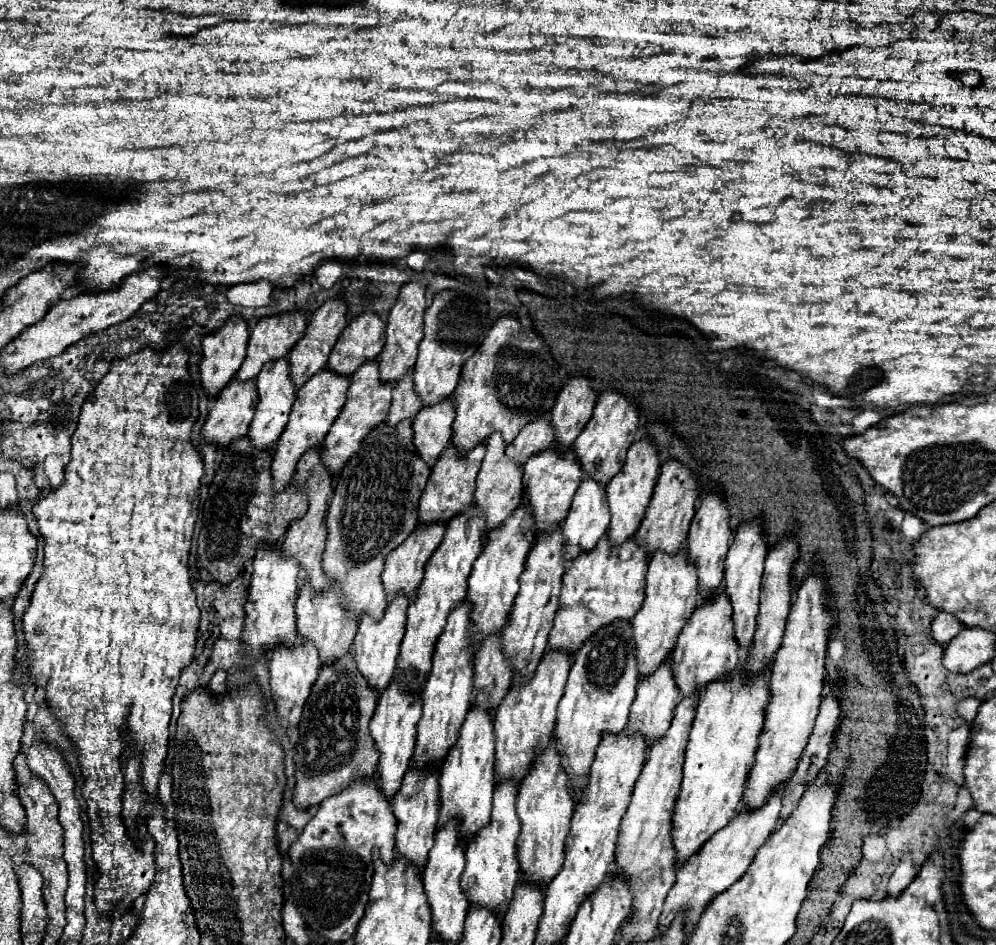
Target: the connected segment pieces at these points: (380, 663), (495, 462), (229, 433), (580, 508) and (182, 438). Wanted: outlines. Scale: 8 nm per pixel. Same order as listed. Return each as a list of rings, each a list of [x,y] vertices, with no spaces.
[[[396,594],[396,598],[388,604],[388,608],[380,620],[372,620],[372,616],[360,618],[360,628],[354,638],[352,650],[356,654],[358,670],[364,674],[364,678],[368,678],[370,686],[376,692],[382,692],[396,672],[396,660],[400,654],[400,644],[402,644],[404,626],[406,626],[406,608],[408,608],[406,594]]]
[[[494,432],[488,442],[486,442],[488,450],[486,450],[486,456],[484,456],[484,462],[482,462],[482,468],[478,472],[478,480],[476,480],[476,504],[480,508],[480,512],[486,516],[486,528],[492,530],[496,528],[498,524],[502,524],[508,514],[522,502],[522,494],[524,494],[524,484],[522,484],[522,478],[524,478],[524,468],[516,462],[512,462],[512,458],[506,456],[506,442],[502,438],[500,432]]]
[[[238,380],[228,382],[214,400],[214,406],[204,424],[204,440],[228,446],[232,440],[244,436],[256,412],[256,382]]]
[[[592,476],[584,478],[574,494],[570,512],[562,522],[566,538],[566,558],[572,560],[580,552],[596,546],[600,536],[608,530],[610,512],[606,502],[606,486]]]
[[[176,342],[168,346],[162,352],[152,350],[146,346],[144,350],[130,354],[128,358],[114,358],[110,364],[108,374],[100,380],[100,384],[92,390],[92,394],[82,404],[82,412],[78,418],[76,432],[72,434],[72,458],[64,470],[64,480],[58,488],[46,488],[38,496],[38,504],[32,508],[32,514],[38,520],[38,530],[44,536],[44,572],[40,580],[34,586],[30,606],[24,614],[24,634],[28,640],[30,656],[28,656],[28,668],[34,678],[36,686],[42,686],[46,690],[46,698],[50,706],[54,708],[56,718],[60,718],[66,724],[66,734],[72,738],[80,752],[80,768],[86,778],[86,784],[82,788],[82,796],[88,804],[88,818],[90,818],[90,830],[92,830],[92,856],[98,864],[98,870],[104,878],[98,878],[96,882],[96,908],[102,914],[112,912],[118,902],[124,902],[124,908],[132,906],[132,902],[144,894],[156,874],[154,866],[154,844],[146,844],[150,840],[146,828],[140,828],[140,844],[134,844],[128,838],[128,830],[122,820],[122,794],[124,794],[124,776],[120,772],[120,752],[124,748],[120,734],[128,730],[128,734],[136,740],[144,754],[144,768],[142,768],[142,782],[146,792],[156,794],[158,792],[158,776],[168,752],[168,722],[172,716],[172,696],[178,686],[178,678],[184,666],[190,664],[194,656],[196,636],[198,636],[198,622],[200,622],[200,610],[196,608],[196,592],[192,592],[192,580],[190,580],[190,546],[192,546],[192,534],[194,524],[198,518],[198,488],[200,478],[204,474],[204,462],[198,452],[198,448],[192,444],[192,428],[198,418],[198,392],[192,388],[192,380],[188,374],[188,352],[182,342]]]

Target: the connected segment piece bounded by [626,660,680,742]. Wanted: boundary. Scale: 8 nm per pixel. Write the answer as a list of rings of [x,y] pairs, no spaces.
[[[668,660],[656,668],[652,676],[644,676],[638,682],[636,688],[636,700],[630,708],[630,720],[628,720],[628,732],[640,732],[646,736],[646,740],[656,740],[658,736],[664,736],[664,732],[670,728],[670,720],[674,714],[674,708],[680,700],[680,692],[676,692],[676,684],[672,684],[672,668],[668,668]]]

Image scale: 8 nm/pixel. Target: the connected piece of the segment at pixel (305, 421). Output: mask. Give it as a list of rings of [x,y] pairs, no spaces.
[[[322,368],[320,372],[316,372],[316,376],[312,376],[298,392],[296,392],[296,402],[292,406],[290,412],[290,420],[282,432],[282,436],[276,442],[276,450],[274,450],[274,462],[272,462],[272,476],[274,476],[274,490],[282,492],[284,484],[288,484],[292,480],[292,474],[296,470],[296,464],[300,460],[300,456],[312,448],[312,446],[320,446],[324,436],[328,434],[334,418],[338,416],[338,412],[342,410],[344,402],[346,402],[346,392],[350,388],[350,376],[332,372],[330,368]]]

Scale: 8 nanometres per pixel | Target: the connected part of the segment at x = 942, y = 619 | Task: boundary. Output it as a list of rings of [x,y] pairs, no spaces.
[[[940,612],[934,620],[932,620],[932,638],[938,644],[948,644],[964,626],[960,624],[960,620],[956,620],[956,616],[948,614],[948,612]]]

